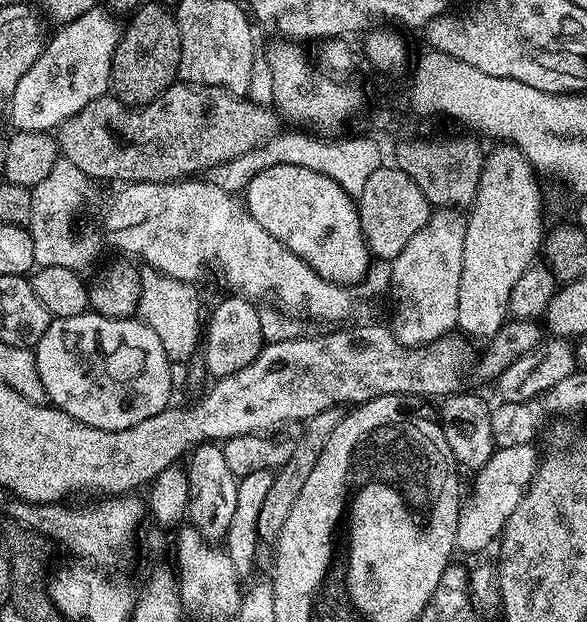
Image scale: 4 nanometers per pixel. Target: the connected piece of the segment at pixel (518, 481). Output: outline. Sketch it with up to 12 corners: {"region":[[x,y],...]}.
{"region":[[530,444],[499,448],[473,473],[454,546],[482,552],[534,479]]}

